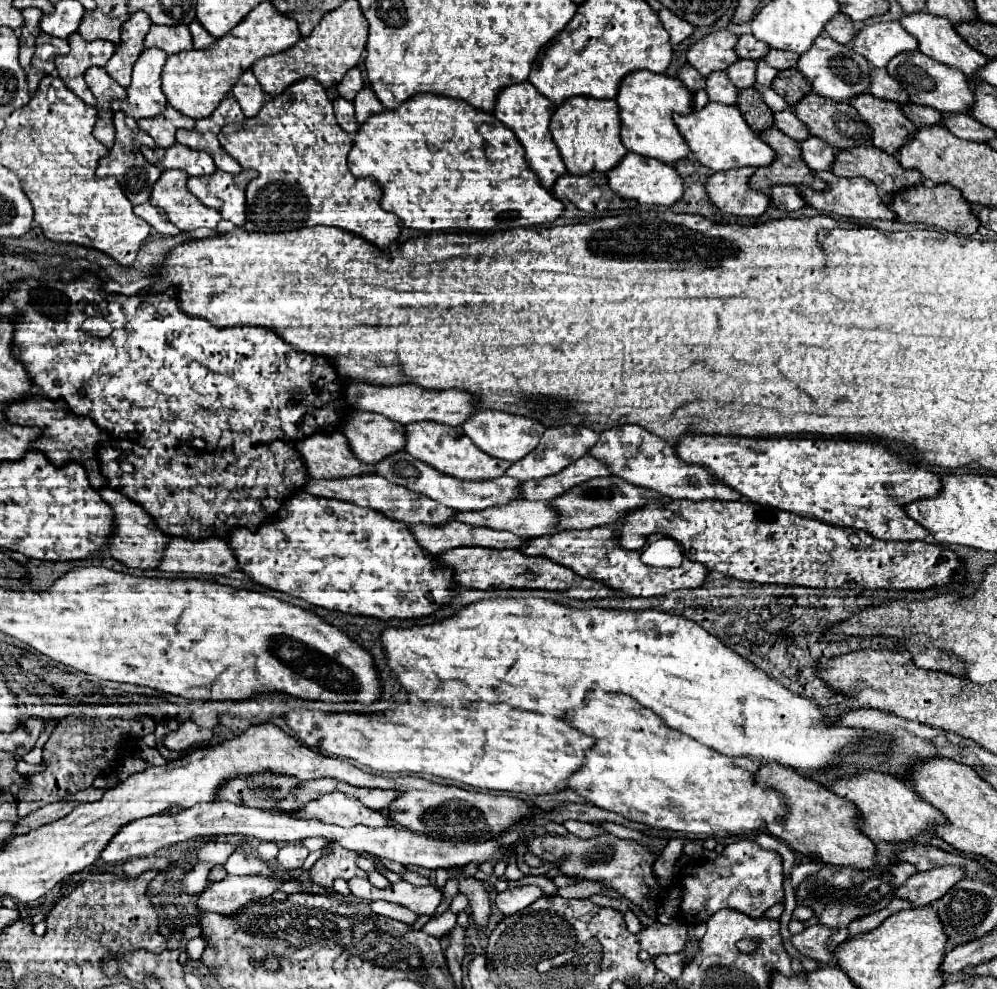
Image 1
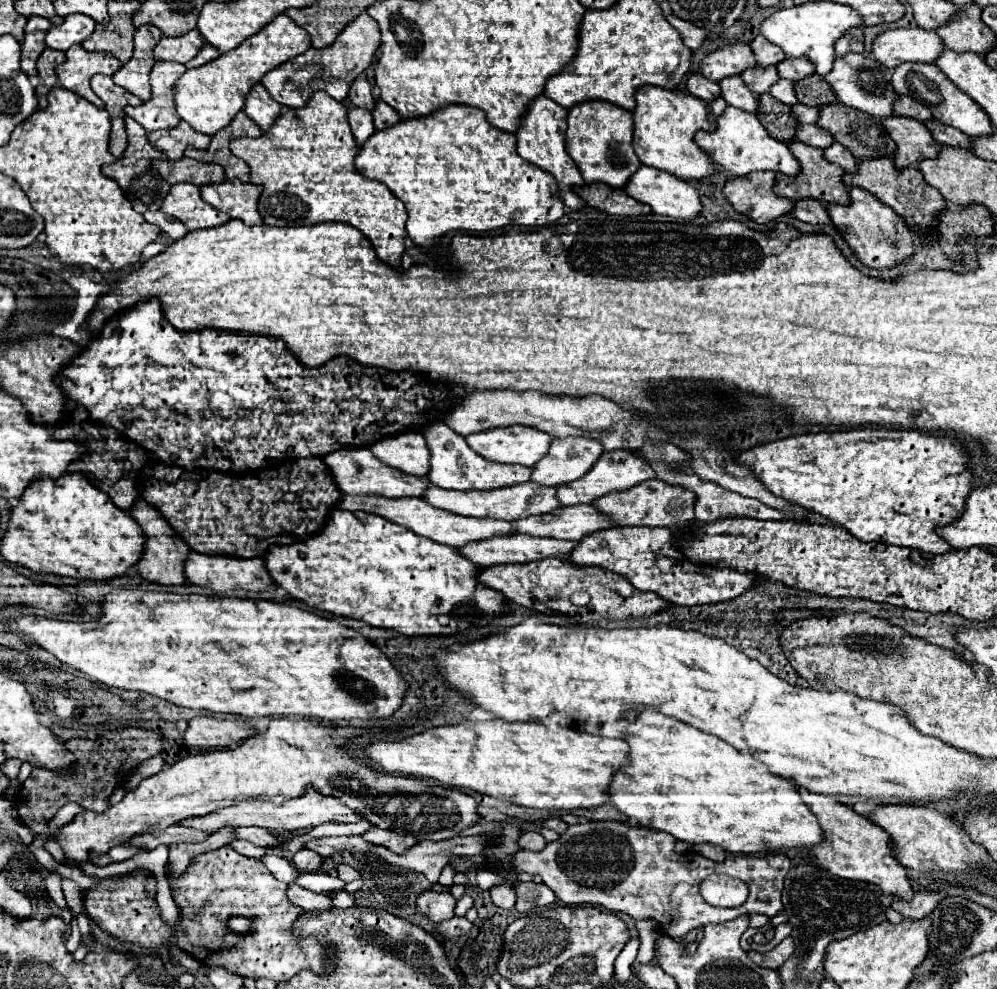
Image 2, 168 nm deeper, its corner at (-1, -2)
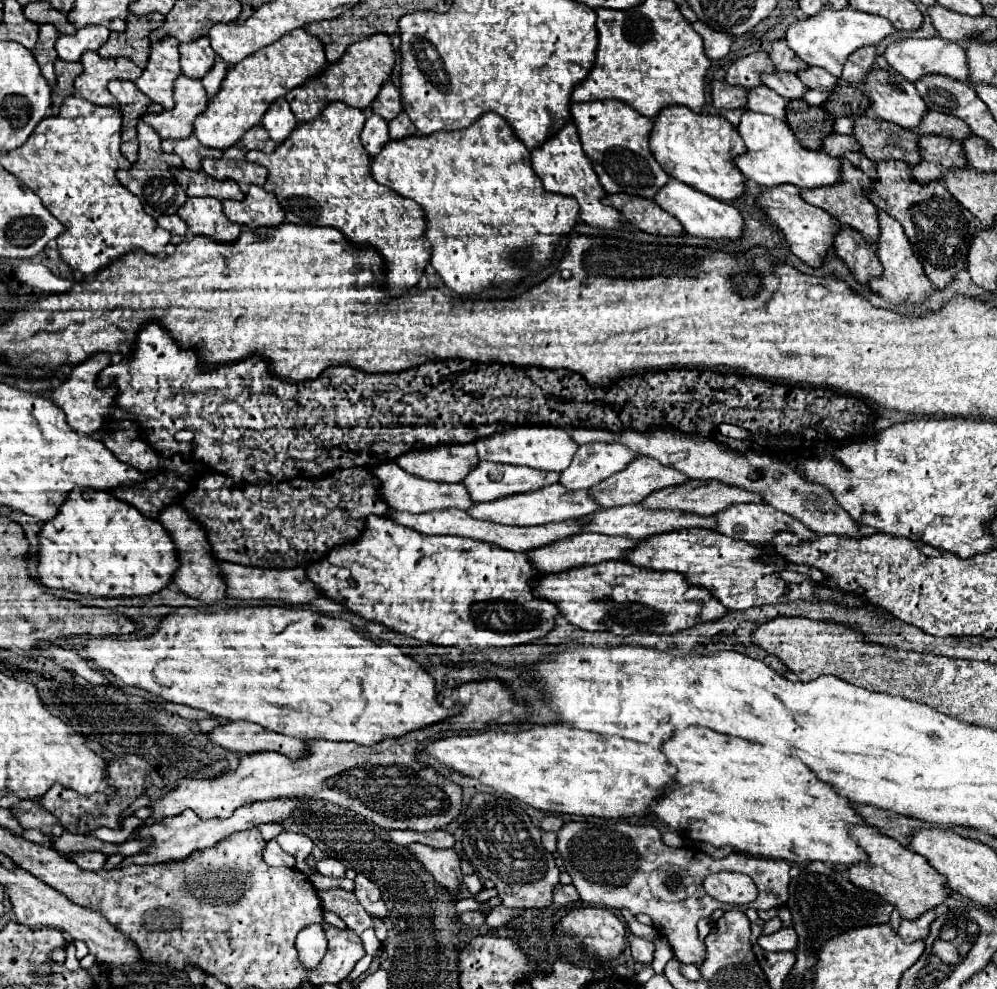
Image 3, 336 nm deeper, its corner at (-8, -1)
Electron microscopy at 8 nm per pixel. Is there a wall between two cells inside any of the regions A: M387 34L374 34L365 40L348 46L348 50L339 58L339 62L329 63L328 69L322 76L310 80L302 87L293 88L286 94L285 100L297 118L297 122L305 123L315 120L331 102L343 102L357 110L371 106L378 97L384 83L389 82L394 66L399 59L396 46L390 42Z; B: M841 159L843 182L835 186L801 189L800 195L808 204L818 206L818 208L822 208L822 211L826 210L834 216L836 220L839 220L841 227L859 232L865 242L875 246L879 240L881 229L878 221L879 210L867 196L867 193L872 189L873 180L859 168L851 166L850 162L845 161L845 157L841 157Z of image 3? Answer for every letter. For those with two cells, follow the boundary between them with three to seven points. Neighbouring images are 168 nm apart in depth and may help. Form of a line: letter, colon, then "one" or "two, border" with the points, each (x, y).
A: one
B: one

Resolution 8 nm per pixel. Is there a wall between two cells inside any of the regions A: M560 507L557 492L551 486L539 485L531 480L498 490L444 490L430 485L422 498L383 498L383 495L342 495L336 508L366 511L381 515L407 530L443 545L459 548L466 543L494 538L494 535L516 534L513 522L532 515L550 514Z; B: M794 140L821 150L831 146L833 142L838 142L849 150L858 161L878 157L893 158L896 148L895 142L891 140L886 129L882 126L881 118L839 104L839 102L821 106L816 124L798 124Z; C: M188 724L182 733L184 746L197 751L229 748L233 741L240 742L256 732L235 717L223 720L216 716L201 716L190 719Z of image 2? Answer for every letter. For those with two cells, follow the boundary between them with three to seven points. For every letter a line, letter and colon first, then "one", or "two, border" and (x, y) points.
A: two, border (424, 497), (433, 506), (455, 512), (459, 515), (496, 518), (512, 523)
B: two, border (815, 125), (826, 130), (834, 141)
C: one

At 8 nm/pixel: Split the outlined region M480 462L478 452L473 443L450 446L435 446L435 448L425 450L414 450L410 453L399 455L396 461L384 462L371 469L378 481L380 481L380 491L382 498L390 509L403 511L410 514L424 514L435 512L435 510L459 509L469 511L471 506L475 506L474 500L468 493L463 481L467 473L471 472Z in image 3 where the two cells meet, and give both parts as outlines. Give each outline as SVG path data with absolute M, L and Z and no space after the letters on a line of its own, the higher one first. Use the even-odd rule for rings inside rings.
M473 443L435 446L399 455L395 463L410 475L424 480L463 483L467 473L480 462Z
M395 461L384 462L371 469L378 481L380 481L380 491L382 498L390 509L403 511L410 514L424 514L435 512L435 510L459 509L469 511L471 506L475 506L474 500L468 493L464 483L434 482L410 475L402 468L399 468Z

